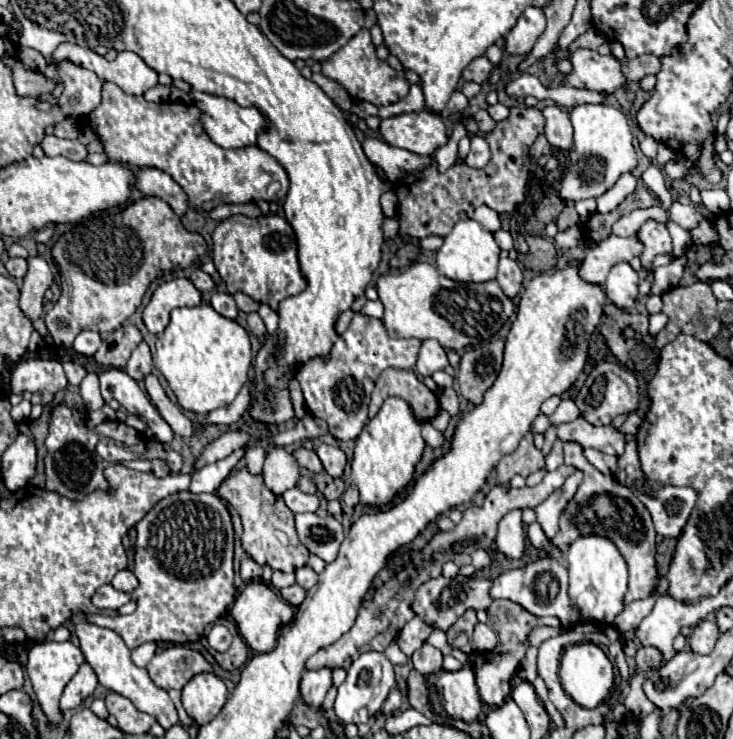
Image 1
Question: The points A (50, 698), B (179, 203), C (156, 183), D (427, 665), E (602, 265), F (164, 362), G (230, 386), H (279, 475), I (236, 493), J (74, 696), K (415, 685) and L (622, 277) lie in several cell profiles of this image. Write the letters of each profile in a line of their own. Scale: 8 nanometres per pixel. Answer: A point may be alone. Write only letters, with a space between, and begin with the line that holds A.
A
B C
D
E
F G
H
I
J
K
L

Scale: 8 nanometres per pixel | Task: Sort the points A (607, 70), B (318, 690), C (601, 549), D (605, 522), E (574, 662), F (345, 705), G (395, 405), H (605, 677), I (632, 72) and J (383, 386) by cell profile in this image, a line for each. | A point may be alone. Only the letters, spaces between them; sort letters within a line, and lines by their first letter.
A
B
C
D
E H
F
G
I
J

